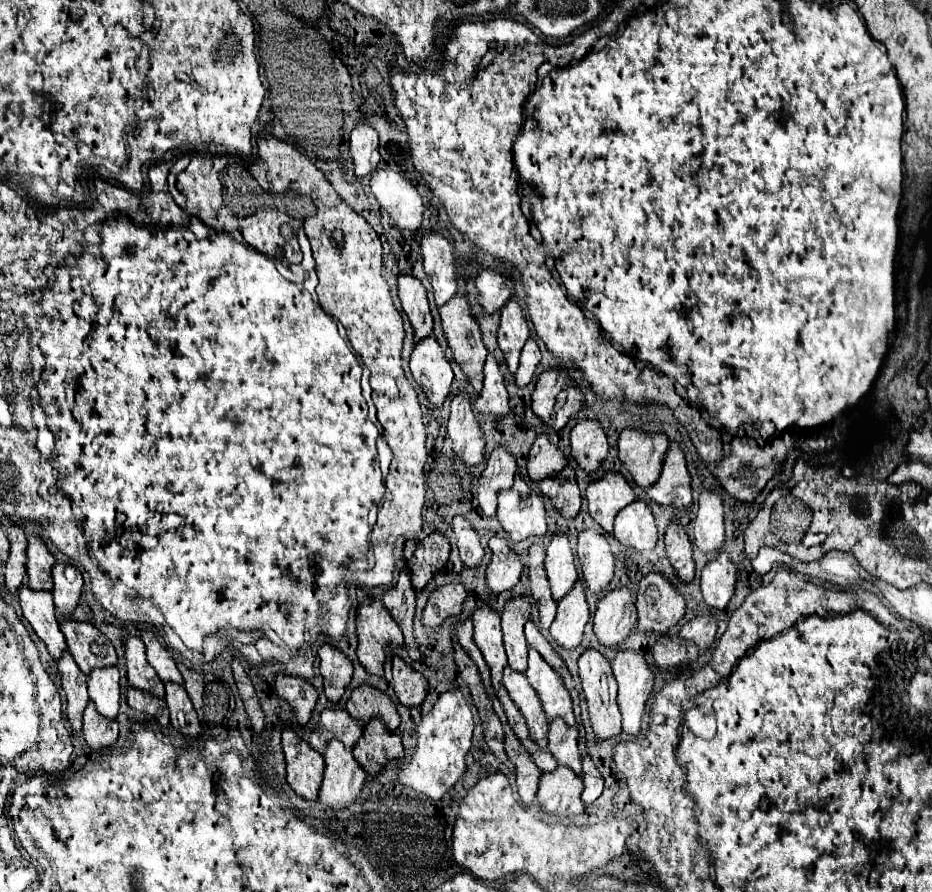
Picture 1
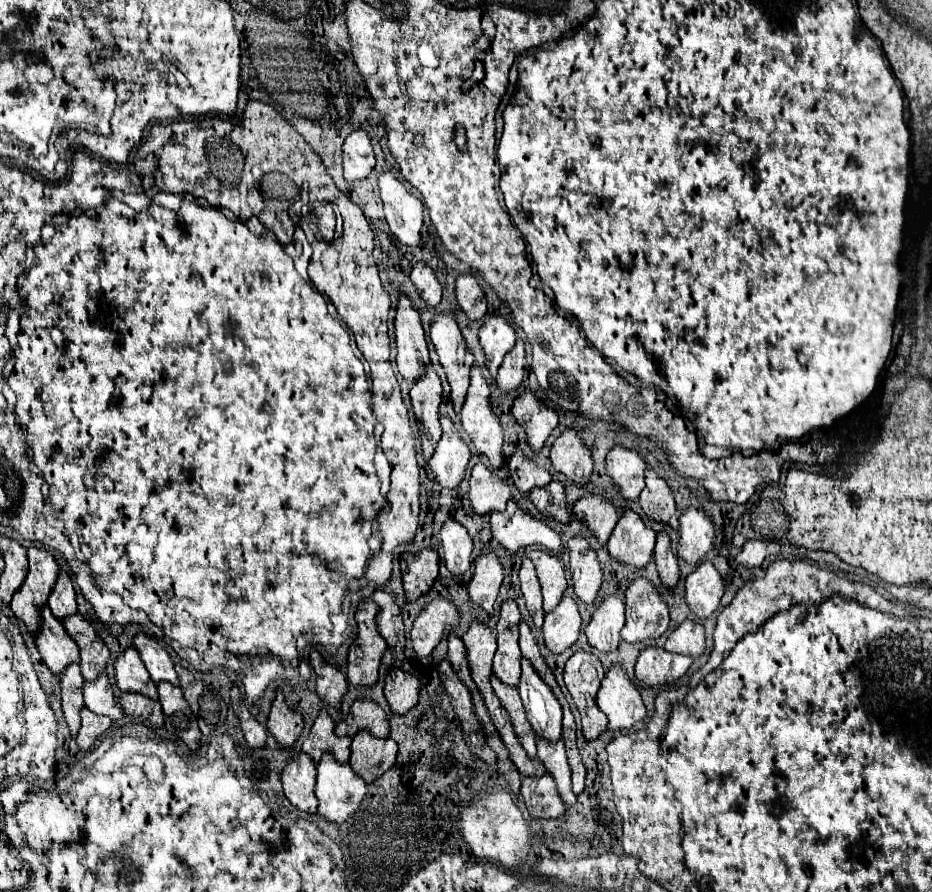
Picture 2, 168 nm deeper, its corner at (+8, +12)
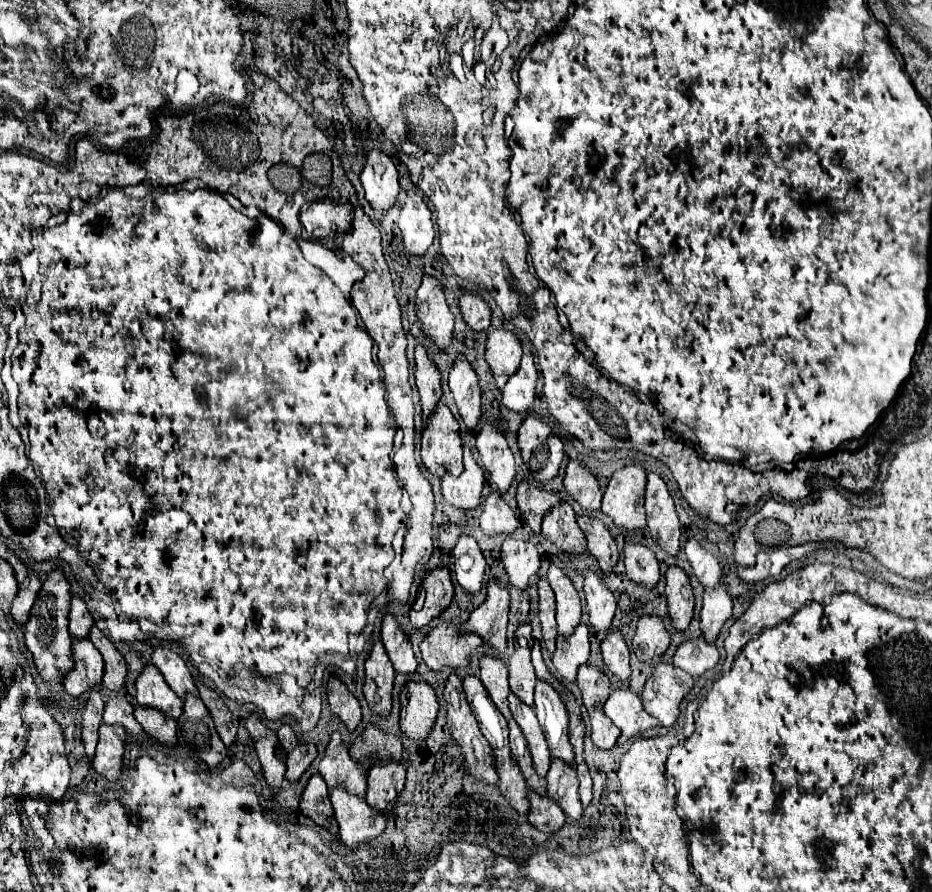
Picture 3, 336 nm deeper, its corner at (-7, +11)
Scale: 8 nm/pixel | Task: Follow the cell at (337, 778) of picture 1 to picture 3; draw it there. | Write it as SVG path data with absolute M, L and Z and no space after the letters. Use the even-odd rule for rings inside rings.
M343 788L331 792L331 804L335 810L335 820L339 824L341 842L355 850L361 844L377 838L385 830L385 818L373 808L367 808L365 798L357 798Z

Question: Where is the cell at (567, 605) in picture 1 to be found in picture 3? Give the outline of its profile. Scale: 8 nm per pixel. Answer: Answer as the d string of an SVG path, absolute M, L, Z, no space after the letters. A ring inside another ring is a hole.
M579 624L579 628L575 628L571 636L557 638L553 664L567 682L575 682L577 668L587 664L587 660L589 660L589 630L585 624Z

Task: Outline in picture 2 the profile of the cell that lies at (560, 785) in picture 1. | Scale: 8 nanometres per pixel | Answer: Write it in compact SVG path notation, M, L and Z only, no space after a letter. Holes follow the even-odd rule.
M550 773L542 777L524 777L522 779L522 797L532 817L556 819L566 813L566 805L560 799L556 783Z

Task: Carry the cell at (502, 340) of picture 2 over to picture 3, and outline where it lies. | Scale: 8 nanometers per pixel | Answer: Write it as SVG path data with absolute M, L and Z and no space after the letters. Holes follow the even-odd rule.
M503 328L489 330L485 360L491 368L497 390L501 390L505 386L505 382L509 380L509 376L517 372L521 354L523 354L521 342L517 340L517 336L513 332L503 330Z

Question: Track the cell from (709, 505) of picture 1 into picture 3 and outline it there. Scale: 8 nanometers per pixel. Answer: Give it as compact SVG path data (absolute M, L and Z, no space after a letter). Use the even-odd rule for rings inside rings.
M691 538L687 542L685 554L687 554L691 570L693 570L695 578L701 582L701 586L715 588L715 584L719 584L719 578L721 578L721 566L715 560L715 556L709 550L705 550L703 544L697 542L695 538Z

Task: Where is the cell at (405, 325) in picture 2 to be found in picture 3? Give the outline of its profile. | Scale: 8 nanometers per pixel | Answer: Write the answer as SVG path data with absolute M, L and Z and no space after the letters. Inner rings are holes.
M421 344L415 348L415 384L419 388L421 408L423 408L423 426L427 426L429 416L435 412L435 406L441 398L441 374L437 366L427 358L427 352Z

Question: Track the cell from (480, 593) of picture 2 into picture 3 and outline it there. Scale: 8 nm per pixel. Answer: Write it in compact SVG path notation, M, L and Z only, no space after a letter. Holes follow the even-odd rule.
M489 582L487 600L475 608L469 620L459 628L459 634L477 634L495 650L507 650L507 612L509 612L509 592L507 588Z

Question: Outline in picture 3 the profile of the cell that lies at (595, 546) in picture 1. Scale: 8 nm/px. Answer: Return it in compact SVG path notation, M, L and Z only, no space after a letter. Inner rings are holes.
M589 570L585 574L585 600L587 600L587 612L589 612L589 624L597 632L607 632L611 628L613 616L615 616L615 596L605 588L603 580L597 572Z

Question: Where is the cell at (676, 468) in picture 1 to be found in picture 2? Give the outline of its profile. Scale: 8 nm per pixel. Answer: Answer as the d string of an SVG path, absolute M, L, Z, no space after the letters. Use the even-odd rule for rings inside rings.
M654 469L646 471L646 487L638 497L638 503L652 521L662 521L672 527L678 527L680 511L676 507L672 489Z

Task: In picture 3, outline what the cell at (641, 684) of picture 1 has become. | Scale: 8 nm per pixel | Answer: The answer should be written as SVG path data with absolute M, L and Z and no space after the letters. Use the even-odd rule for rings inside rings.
M619 688L611 692L611 696L605 702L605 714L621 730L617 744L625 744L629 738L637 736L639 732L659 726L659 720L655 720L651 714L643 710L641 698L627 688Z

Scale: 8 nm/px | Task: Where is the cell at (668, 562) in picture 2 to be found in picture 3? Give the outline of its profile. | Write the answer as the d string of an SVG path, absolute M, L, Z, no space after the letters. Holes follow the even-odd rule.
M669 568L667 570L667 610L669 610L669 620L675 630L683 632L689 628L689 622L693 618L693 590L689 584L689 576L681 568Z

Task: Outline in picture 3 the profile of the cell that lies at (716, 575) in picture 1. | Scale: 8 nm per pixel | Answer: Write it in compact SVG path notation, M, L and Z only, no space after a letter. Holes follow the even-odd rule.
M725 586L705 590L703 610L701 610L701 630L703 630L703 640L707 644L715 644L723 624L731 618L731 608L733 602Z

